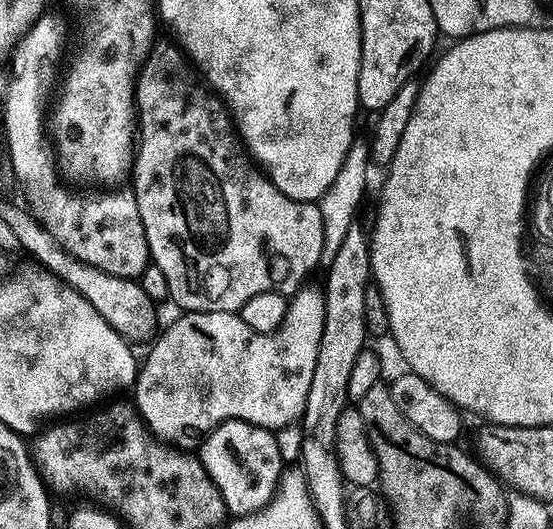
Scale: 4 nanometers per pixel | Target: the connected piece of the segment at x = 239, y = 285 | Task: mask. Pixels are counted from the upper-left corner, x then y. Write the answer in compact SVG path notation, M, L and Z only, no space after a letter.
M157 41L138 69L134 93L134 130L138 137L134 142L134 157L130 167L130 179L132 178L130 189L136 195L138 216L142 216L142 228L146 228L148 252L155 266L162 268L162 276L166 276L168 298L176 301L181 306L179 309L184 312L234 314L239 312L248 300L254 300L254 296L262 296L263 293L296 295L311 279L308 277L311 276L312 269L324 258L324 233L319 205L315 202L299 202L278 192L276 185L261 173L257 163L250 157L232 121L232 116L228 113L227 105L205 85L201 75L194 69L179 45L168 42Z

